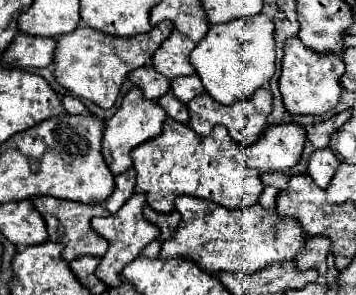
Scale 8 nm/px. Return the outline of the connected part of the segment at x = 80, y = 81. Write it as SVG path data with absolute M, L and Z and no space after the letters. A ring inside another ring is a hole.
M163 21L155 25L149 33L135 37L111 37L89 27L77 27L75 31L61 35L55 49L55 77L57 81L77 97L89 99L103 109L111 109L119 97L123 81L133 69L149 63L159 45L171 35L171 23Z

